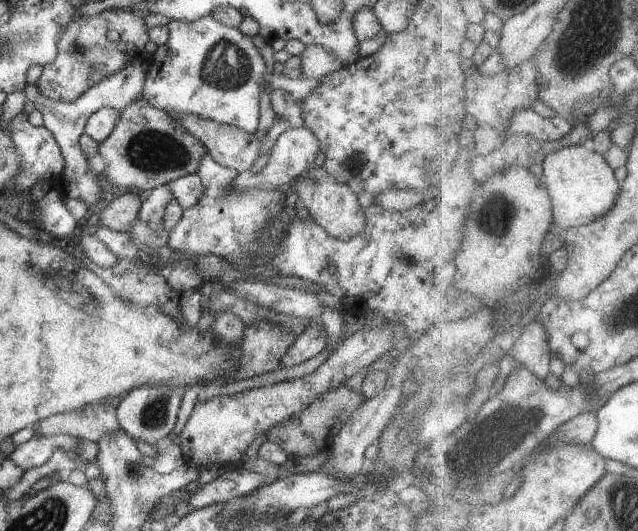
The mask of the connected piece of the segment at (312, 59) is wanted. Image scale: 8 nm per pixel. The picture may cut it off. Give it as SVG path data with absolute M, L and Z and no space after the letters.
M308 45L299 55L302 57L304 76L311 79L320 80L345 65L343 60L337 59L325 46Z

